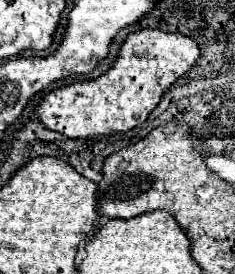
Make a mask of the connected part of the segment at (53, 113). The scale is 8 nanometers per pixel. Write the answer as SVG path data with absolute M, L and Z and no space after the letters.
M140 29L128 33L122 41L114 65L96 79L74 81L44 95L36 107L40 123L52 131L60 131L70 139L86 139L98 135L126 133L146 121L148 113L158 105L162 93L198 61L198 45L180 33L164 33L160 29Z

